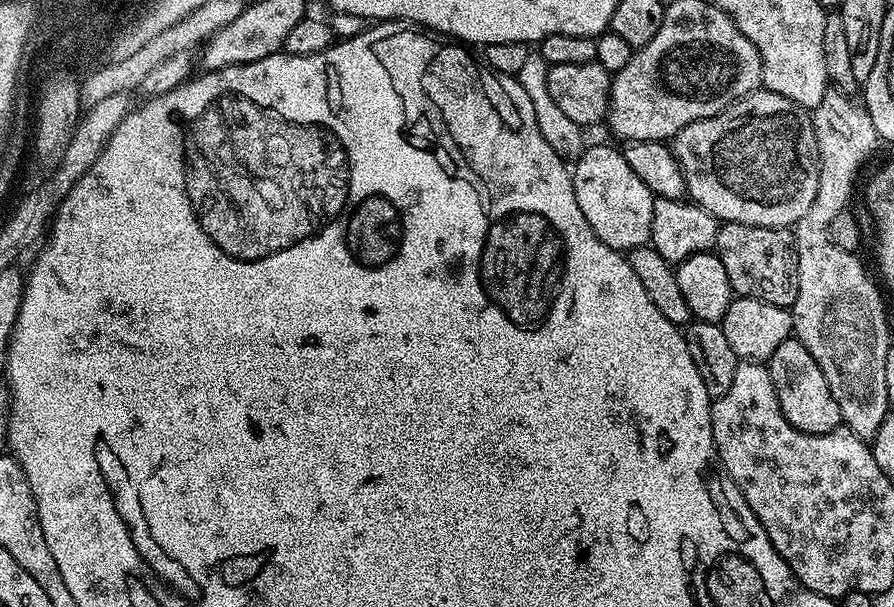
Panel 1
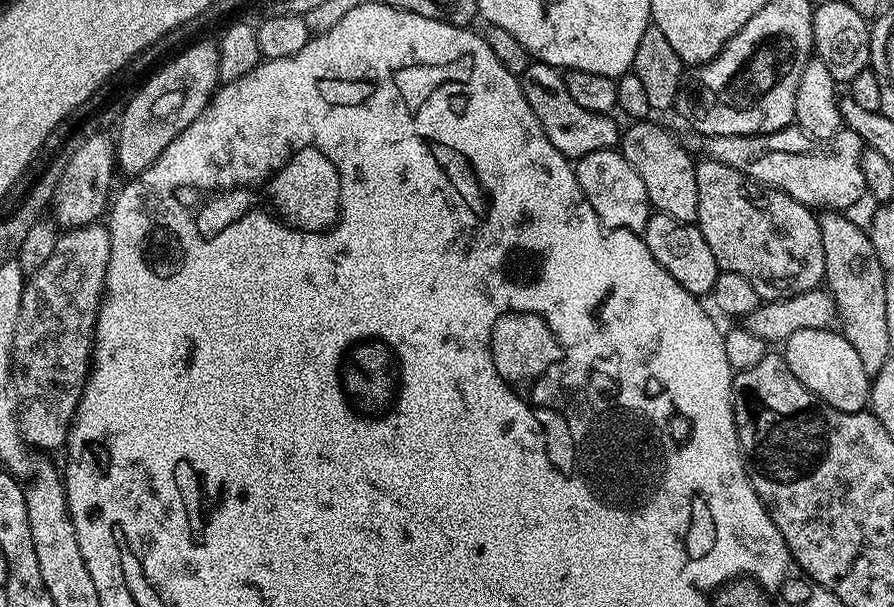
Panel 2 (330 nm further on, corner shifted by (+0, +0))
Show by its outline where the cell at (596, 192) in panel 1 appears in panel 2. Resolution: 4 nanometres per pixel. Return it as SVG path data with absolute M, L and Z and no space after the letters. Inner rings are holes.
M616 148L594 150L592 154L579 157L574 167L586 202L594 206L594 214L598 214L606 228L625 228L627 232L643 233L650 215L646 186L624 155Z

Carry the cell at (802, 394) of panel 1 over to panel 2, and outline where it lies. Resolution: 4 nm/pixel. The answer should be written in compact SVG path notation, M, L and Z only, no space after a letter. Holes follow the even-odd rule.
M832 328L798 330L798 334L790 334L790 338L783 341L782 355L786 366L790 366L790 374L822 402L843 412L863 412L869 407L872 380L858 358L858 350L854 350L839 331Z

